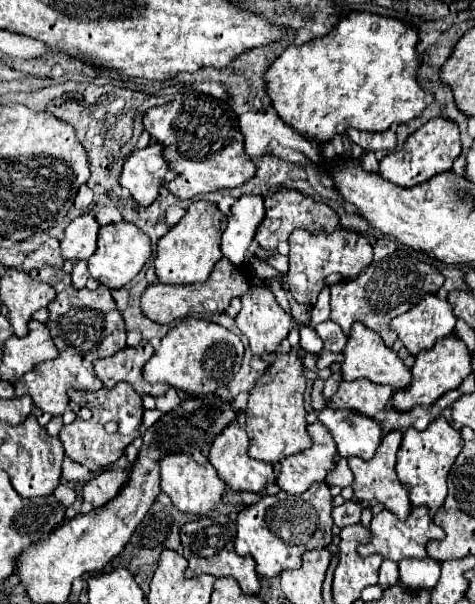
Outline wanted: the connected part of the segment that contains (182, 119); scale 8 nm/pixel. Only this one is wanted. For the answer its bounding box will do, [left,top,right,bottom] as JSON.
[143,95,255,199]

